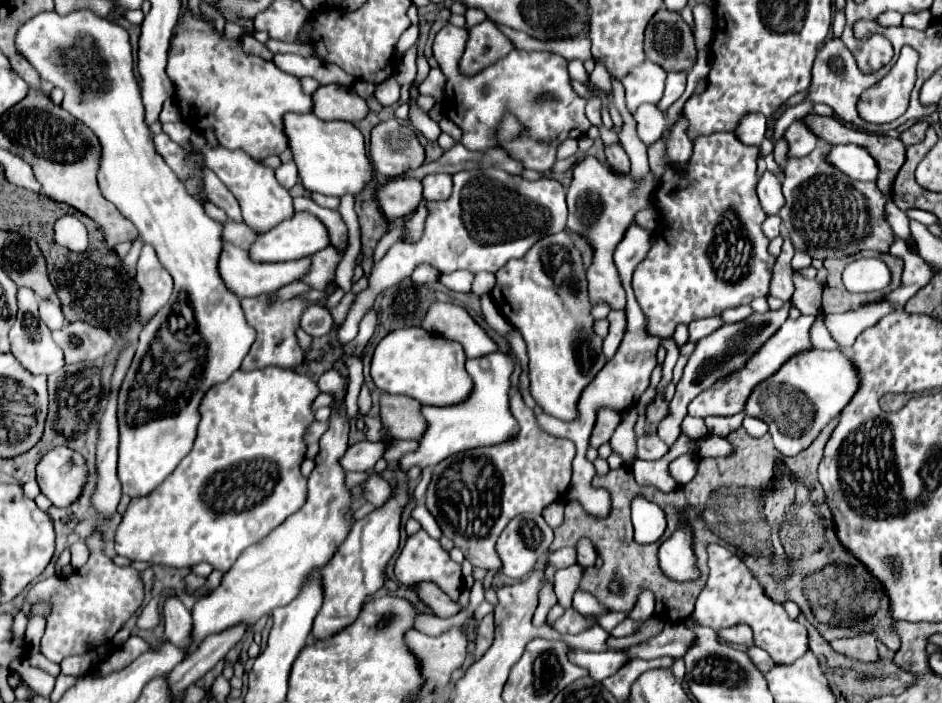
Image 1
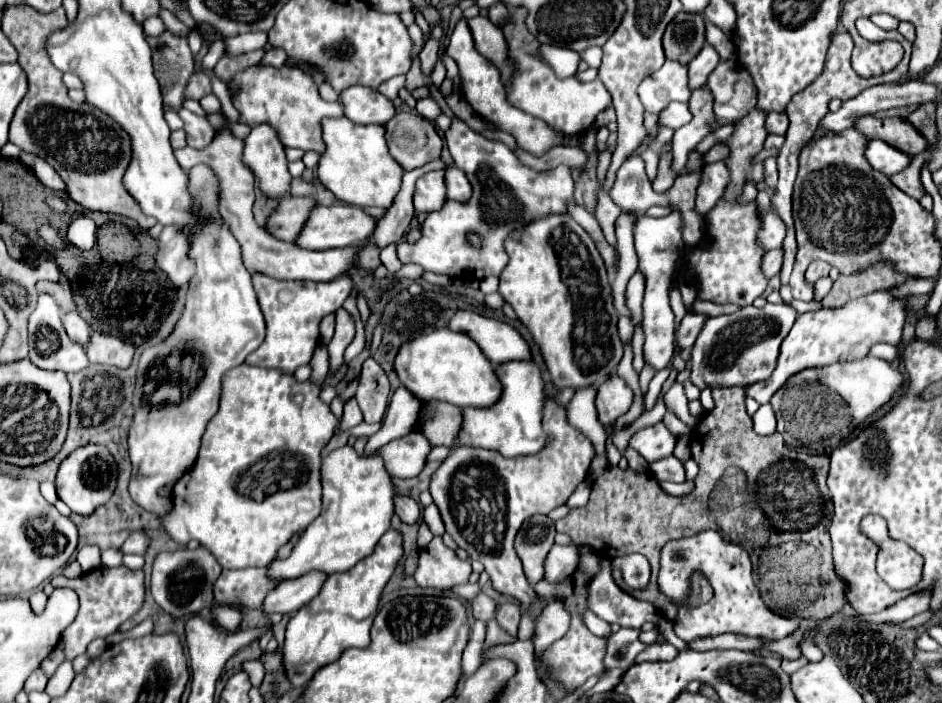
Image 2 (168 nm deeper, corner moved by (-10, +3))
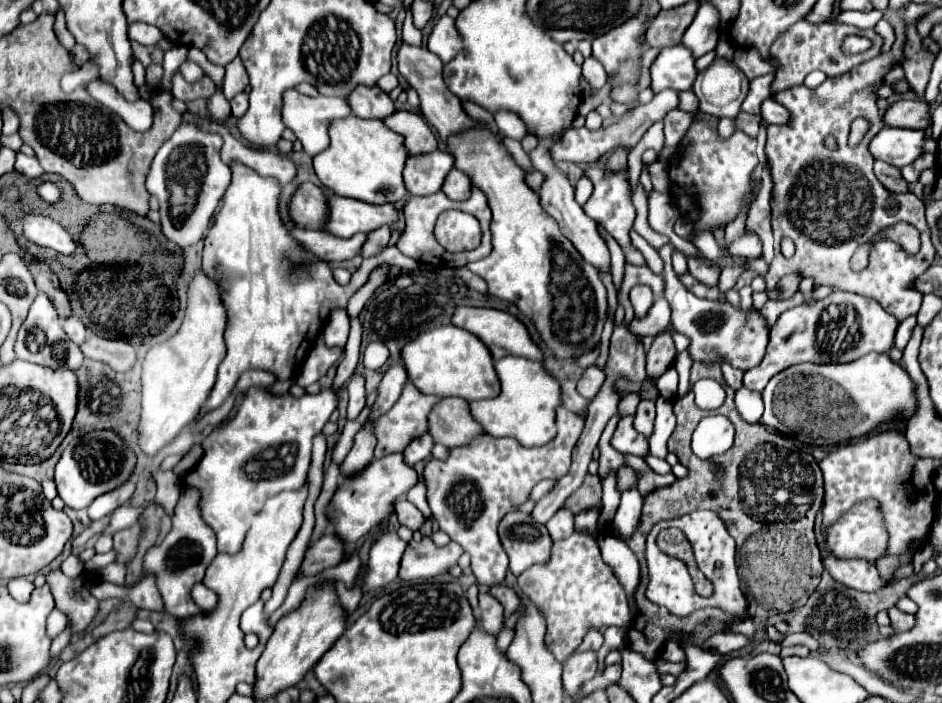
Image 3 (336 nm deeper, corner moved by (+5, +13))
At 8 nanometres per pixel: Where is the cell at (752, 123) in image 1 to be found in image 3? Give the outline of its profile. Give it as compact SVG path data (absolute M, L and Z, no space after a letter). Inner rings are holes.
M765 99L761 105L761 117L767 125L771 125L771 123L781 125L781 123L785 123L785 119L789 119L789 113L775 99Z

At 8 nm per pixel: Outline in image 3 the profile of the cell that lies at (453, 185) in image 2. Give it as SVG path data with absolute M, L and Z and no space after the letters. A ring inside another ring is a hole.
M451 169L445 177L445 183L443 183L443 189L441 189L449 199L453 201L463 201L469 197L469 191L471 191L471 181L469 177L459 171L459 169Z

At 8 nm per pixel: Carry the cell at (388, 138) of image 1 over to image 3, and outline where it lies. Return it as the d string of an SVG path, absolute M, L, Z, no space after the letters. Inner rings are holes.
M395 111L383 119L385 127L403 137L403 147L409 155L419 155L437 149L437 139L427 121L411 111Z

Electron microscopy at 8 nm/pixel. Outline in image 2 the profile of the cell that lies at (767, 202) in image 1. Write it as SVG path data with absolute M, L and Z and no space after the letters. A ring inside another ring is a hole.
M768 157L768 159L764 161L764 181L778 181L776 157Z

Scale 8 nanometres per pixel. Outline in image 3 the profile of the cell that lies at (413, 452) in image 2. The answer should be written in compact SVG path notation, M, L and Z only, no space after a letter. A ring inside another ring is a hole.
M429 433L413 439L405 449L403 449L403 459L405 463L409 465L415 465L417 461L423 461L423 459L429 459L431 457L431 447L433 447L433 439Z

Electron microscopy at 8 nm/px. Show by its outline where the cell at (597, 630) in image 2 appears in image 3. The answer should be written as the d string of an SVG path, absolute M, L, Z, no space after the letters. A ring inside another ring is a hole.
M591 627L589 633L585 635L585 641L581 643L581 647L579 647L577 651L585 651L585 649L589 649L589 647L593 647L593 651L597 651L597 649L601 647L601 643L603 643L603 635L601 635L601 631L595 629L595 627Z

